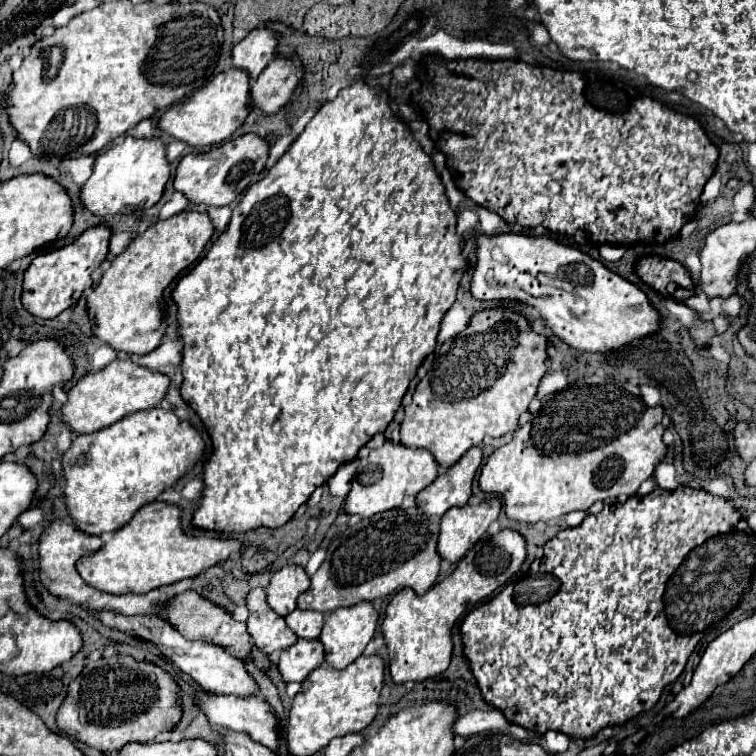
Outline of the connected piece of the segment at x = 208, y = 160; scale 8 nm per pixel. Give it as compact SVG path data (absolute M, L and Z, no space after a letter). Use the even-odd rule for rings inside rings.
M244 134L240 138L224 142L222 146L212 146L212 150L204 148L198 150L198 154L186 154L176 168L174 190L182 192L192 204L228 206L236 200L238 188L242 188L244 192L252 182L252 178L264 170L268 150L270 146L266 144L264 138L256 134Z

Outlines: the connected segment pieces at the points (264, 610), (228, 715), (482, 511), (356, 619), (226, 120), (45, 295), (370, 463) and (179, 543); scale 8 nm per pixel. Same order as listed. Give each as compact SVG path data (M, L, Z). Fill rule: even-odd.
M264 588L250 590L246 596L246 604L250 610L246 626L260 652L270 656L276 650L286 650L298 640L298 636L288 630L284 618L274 614L266 604Z
M196 692L196 704L200 710L206 714L210 726L214 730L230 728L236 732L248 732L252 740L268 746L270 750L278 748L278 730L276 730L276 718L272 706L260 698L260 696L250 696L250 698L238 698L238 696L226 696L226 694L210 694L210 692Z
M496 498L480 502L476 506L466 504L462 508L450 508L440 522L438 554L442 560L458 562L488 530L500 514L500 502Z
M360 602L360 604L354 604L350 608L338 608L338 610L330 612L326 616L322 634L318 638L326 648L324 660L332 668L346 668L348 664L352 664L358 656L362 656L366 644L372 640L374 630L376 630L376 622L378 622L378 612L374 610L374 606L370 602Z
M226 70L220 72L216 78L212 78L204 88L200 88L194 96L190 96L184 102L172 104L162 118L158 120L158 130L166 132L168 136L182 140L190 146L212 146L220 144L226 138L234 134L236 128L242 126L244 118L250 114L250 102L248 102L248 74L242 70Z
M96 226L86 230L72 244L34 258L28 270L24 272L24 288L22 288L24 308L32 316L44 320L52 320L66 308L72 308L80 300L82 292L92 286L90 274L104 262L108 254L108 242L110 242L110 230L106 226Z
M384 442L382 448L370 450L370 454L360 460L358 472L352 480L352 488L346 496L344 510L346 514L358 514L360 518L370 518L378 512L398 508L406 496L416 496L438 476L438 464L426 450L406 448L402 444Z
M150 502L134 518L114 532L114 538L106 544L102 544L100 550L96 550L90 556L84 556L78 560L76 570L84 578L86 584L110 592L110 594L146 594L150 590L156 590L166 584L174 584L184 578L194 578L200 572L208 570L210 566L224 562L234 550L240 550L240 540L218 540L218 538L206 538L206 536L186 536L180 532L180 510L174 504L166 502Z

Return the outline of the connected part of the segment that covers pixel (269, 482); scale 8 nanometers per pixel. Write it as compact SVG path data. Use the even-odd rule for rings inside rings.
M364 80L340 90L334 100L326 102L306 124L304 132L288 152L246 192L234 208L226 232L222 232L208 254L178 280L170 294L178 306L178 332L184 342L184 380L180 394L204 422L214 446L214 452L202 470L204 490L200 506L192 516L194 528L248 532L262 526L284 526L310 494L328 482L338 466L352 462L358 450L370 442L374 434L386 430L400 408L400 400L406 394L410 380L416 376L416 370L422 366L424 358L434 352L440 320L456 300L466 260L460 250L460 236L456 234L456 212L448 204L434 162L420 148L410 128L392 114L388 102L386 92L380 92L380 88L368 88Z

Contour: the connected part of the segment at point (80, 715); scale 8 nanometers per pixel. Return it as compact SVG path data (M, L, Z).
M112 656L90 662L80 672L80 676L72 680L68 696L56 714L56 722L60 730L64 730L68 736L74 736L76 740L92 748L120 750L128 742L152 742L160 732L172 730L180 720L180 716L182 708L178 704L178 684L170 674L166 674L162 668L150 662L136 662L130 656Z

